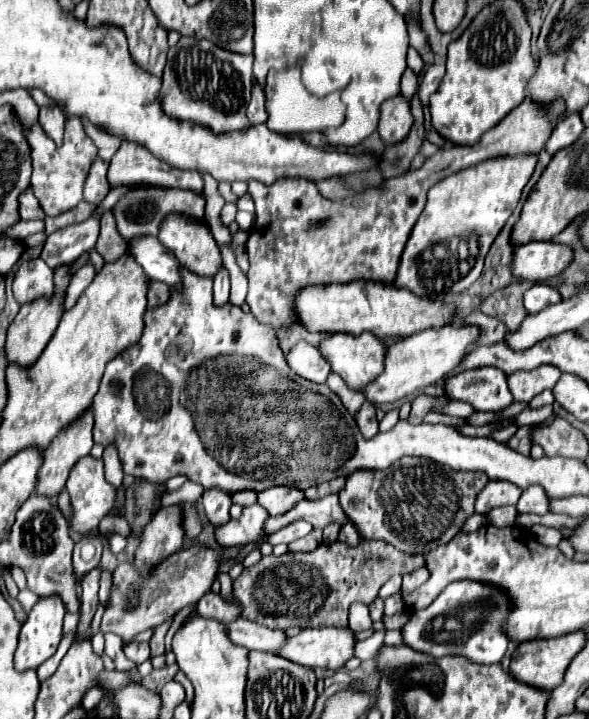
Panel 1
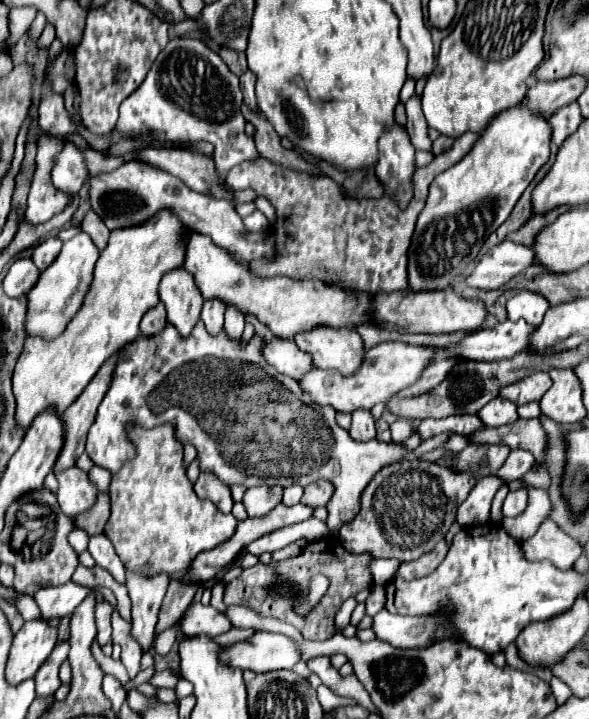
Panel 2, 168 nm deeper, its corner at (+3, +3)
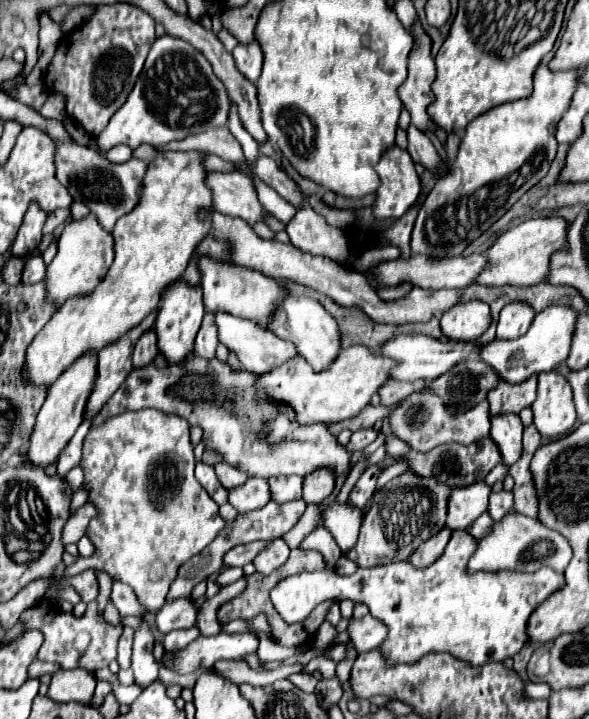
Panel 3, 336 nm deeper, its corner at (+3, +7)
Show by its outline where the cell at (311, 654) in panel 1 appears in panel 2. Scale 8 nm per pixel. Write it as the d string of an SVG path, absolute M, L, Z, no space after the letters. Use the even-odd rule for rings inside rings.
M256 632L252 638L228 646L222 654L222 662L252 672L288 670L302 662L302 652L298 642L284 634Z

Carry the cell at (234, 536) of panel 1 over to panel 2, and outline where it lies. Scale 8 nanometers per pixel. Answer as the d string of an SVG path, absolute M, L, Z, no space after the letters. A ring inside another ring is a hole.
M168 424L156 426L154 430L130 430L138 452L132 462L126 462L120 472L112 476L112 514L104 534L112 540L126 568L144 570L146 574L166 572L176 578L188 568L196 554L226 542L236 530L238 520L196 496L184 472L182 446L172 430Z

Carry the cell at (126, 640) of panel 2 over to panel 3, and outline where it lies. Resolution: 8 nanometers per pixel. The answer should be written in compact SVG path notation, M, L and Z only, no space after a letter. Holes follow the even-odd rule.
M124 626L120 642L118 642L118 664L120 668L130 668L130 654L132 654L132 638L134 638L134 630Z

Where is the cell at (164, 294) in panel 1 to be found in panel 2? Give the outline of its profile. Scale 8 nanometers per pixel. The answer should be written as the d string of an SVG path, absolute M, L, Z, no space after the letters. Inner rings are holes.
M160 302L152 310L148 310L148 314L144 314L142 324L140 324L140 334L154 336L164 328L164 324L166 324L166 314L164 314L164 304Z

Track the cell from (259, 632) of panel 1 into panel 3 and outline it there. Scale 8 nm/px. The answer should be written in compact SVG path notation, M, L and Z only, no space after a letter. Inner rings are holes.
M176 598L176 600L166 600L162 610L156 612L154 624L158 632L168 634L172 630L180 628L192 628L196 624L198 608L192 606L190 598Z

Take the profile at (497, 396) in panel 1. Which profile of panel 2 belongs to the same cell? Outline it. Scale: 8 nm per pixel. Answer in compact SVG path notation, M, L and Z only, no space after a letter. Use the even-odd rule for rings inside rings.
M496 396L494 400L490 400L480 412L478 416L482 418L482 422L486 426L502 426L502 424L510 424L518 418L516 406L512 406L512 402L508 402L506 398Z

